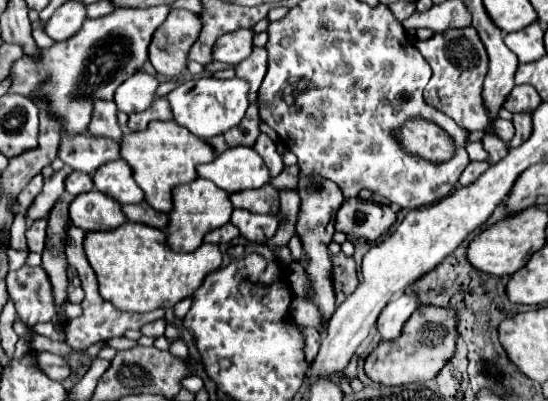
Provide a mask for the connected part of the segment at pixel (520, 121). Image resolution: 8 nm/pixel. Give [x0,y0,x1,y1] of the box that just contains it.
[509,112,531,148]

